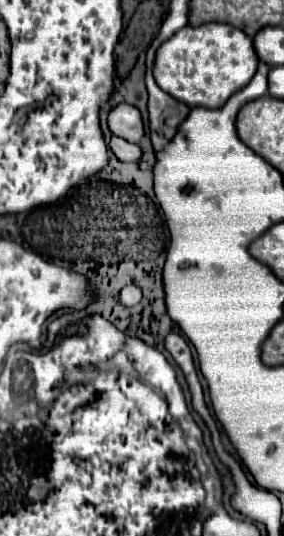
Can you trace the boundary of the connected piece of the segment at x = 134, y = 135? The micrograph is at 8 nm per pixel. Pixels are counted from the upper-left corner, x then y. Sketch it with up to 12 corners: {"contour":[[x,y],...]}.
{"contour":[[118,103],[108,113],[108,127],[130,143],[140,143],[140,111]]}

